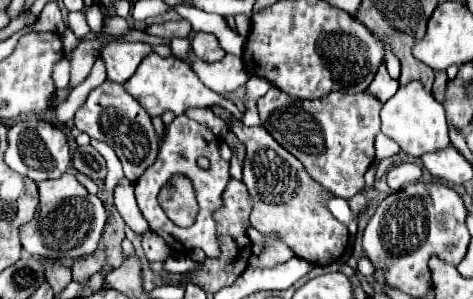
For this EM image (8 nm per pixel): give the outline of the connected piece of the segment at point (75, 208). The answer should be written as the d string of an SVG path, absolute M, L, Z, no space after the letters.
M64 173L56 181L42 181L38 191L40 205L36 215L30 223L26 223L26 227L20 227L20 241L24 251L50 259L78 259L92 255L108 219L106 207L98 195L90 195L70 173Z

